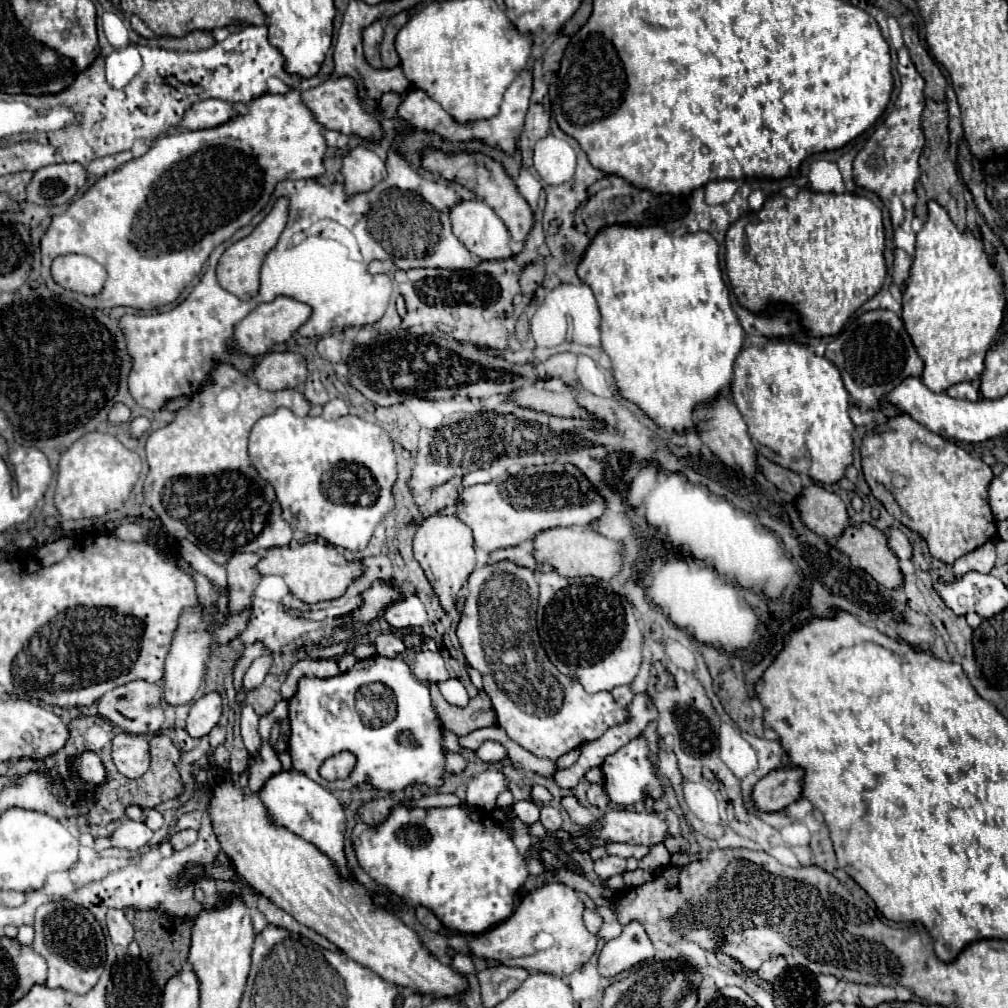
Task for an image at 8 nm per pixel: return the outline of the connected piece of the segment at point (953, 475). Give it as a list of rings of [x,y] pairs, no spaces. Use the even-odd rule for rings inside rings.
[[[900,413],[900,428],[881,433],[871,432],[864,436],[860,447],[861,460],[863,460],[863,474],[865,480],[875,486],[885,486],[885,492],[889,492],[891,502],[887,504],[889,512],[909,530],[921,534],[931,550],[933,558],[939,558],[945,564],[953,564],[957,558],[973,552],[975,548],[983,546],[997,534],[997,520],[991,512],[991,506],[987,502],[987,490],[993,480],[991,468],[983,460],[975,460],[969,456],[961,446],[953,444],[951,440],[941,438],[939,434],[929,432],[921,424],[913,422],[907,413]],[[899,474],[905,476],[907,486],[895,488],[891,476]]]

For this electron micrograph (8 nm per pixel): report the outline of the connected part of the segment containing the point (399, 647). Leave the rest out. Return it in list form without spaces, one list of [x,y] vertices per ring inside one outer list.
[[[391,632],[377,636],[373,646],[381,656],[387,656],[387,658],[395,658],[397,654],[401,654],[406,649],[403,640],[400,637],[395,637]]]

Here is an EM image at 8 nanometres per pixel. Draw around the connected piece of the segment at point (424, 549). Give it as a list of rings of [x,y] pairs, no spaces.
[[[433,514],[427,520],[423,520],[417,526],[415,542],[413,542],[413,552],[415,560],[421,564],[429,584],[433,586],[439,604],[445,612],[451,612],[455,602],[457,602],[457,592],[461,586],[467,582],[469,574],[477,568],[477,558],[475,558],[475,548],[473,548],[473,536],[471,528],[467,528],[459,518],[455,516],[441,516]]]

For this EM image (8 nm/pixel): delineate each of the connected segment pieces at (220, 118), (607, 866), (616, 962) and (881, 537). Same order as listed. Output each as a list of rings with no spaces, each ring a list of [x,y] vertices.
[[[203,100],[197,102],[183,118],[183,122],[177,126],[179,130],[199,130],[199,128],[215,128],[219,124],[225,124],[229,118],[235,118],[239,112],[231,102],[225,100]]]
[[[619,856],[601,858],[601,860],[595,862],[595,872],[603,880],[607,880],[611,876],[617,876],[617,874],[623,874],[625,872],[625,858],[619,858]]]
[[[631,920],[623,926],[619,938],[609,940],[599,952],[599,974],[617,976],[655,956],[653,944],[641,922]]]
[[[871,524],[847,526],[841,534],[837,548],[843,550],[855,568],[871,574],[887,590],[895,590],[903,584],[899,560],[889,548],[887,534]]]

